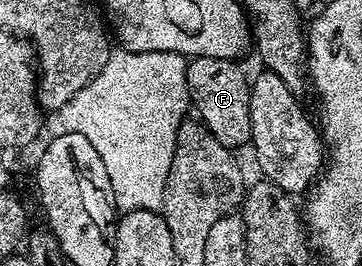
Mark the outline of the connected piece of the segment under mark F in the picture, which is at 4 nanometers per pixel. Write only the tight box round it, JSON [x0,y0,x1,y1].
[185,57,253,151]

